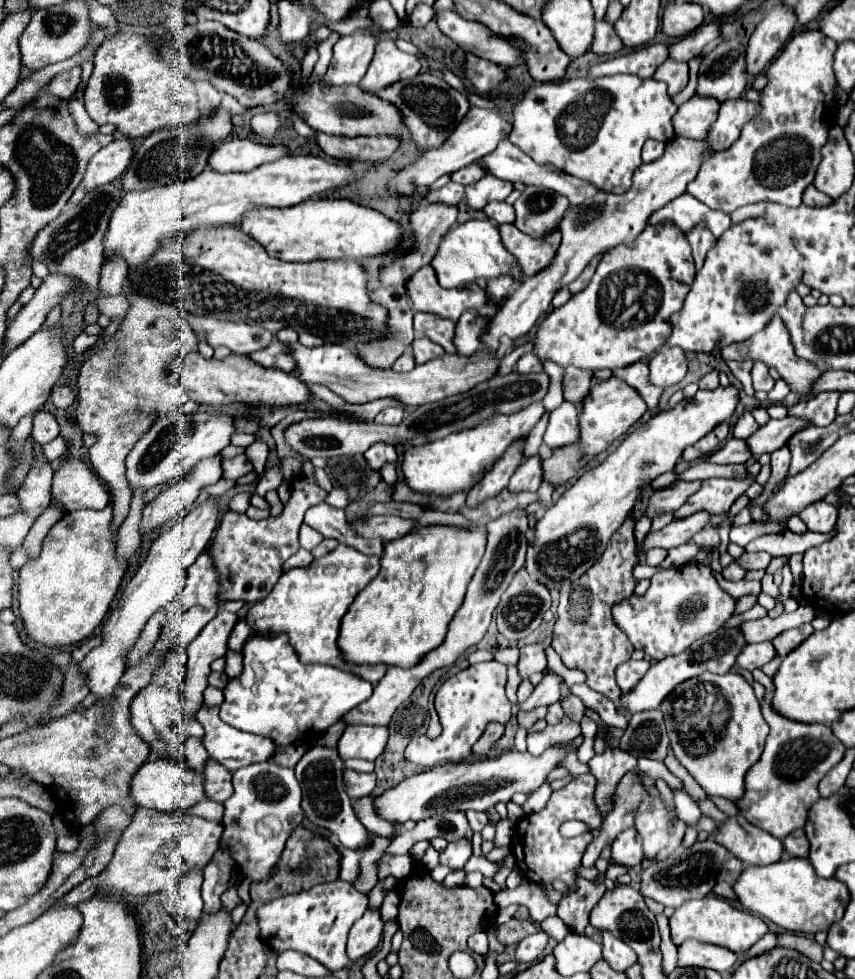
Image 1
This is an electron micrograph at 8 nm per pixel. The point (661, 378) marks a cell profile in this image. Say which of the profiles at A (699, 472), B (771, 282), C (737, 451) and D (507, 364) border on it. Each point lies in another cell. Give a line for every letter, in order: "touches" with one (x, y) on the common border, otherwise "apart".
A: apart
B: touches (675, 346)
C: apart
D: apart

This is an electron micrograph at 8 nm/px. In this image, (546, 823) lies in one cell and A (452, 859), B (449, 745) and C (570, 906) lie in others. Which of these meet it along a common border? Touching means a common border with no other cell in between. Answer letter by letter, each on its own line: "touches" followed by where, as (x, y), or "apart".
A: apart
B: apart
C: touches (565, 885)

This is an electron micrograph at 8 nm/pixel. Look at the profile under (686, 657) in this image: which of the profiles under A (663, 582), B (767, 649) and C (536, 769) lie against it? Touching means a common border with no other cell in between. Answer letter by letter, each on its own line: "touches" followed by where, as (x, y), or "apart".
A: touches (690, 645)
B: touches (741, 652)
C: apart

